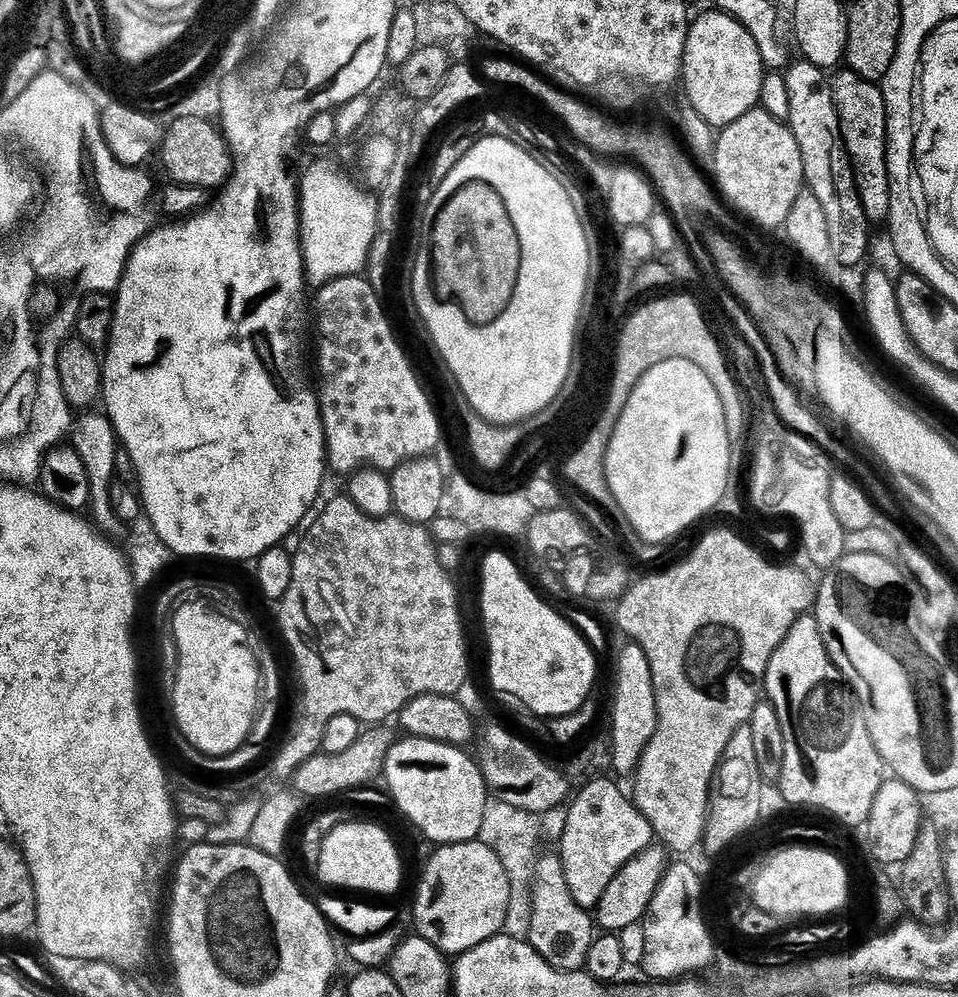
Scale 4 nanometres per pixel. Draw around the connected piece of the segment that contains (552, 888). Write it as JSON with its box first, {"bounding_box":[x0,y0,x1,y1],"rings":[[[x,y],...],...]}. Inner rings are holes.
{"bounding_box":[527,851,594,972],"rings":[[[541,851],[535,857],[533,870],[533,914],[527,941],[546,958],[550,966],[560,972],[579,972],[586,962],[586,954],[590,954],[590,946],[594,939],[594,916],[589,909],[578,906],[574,902],[574,894],[570,894],[570,885],[566,883],[566,870],[562,866],[559,851]]]}

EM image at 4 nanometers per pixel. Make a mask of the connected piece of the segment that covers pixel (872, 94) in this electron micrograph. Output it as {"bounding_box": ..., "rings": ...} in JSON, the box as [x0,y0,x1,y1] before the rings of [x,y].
{"bounding_box":[831,70,890,225],"rings":[[[851,70],[837,71],[831,77],[832,97],[834,106],[838,110],[838,122],[842,130],[844,145],[848,151],[848,157],[852,159],[852,169],[856,179],[856,189],[862,202],[862,210],[866,210],[866,218],[869,225],[887,225],[890,214],[890,174],[888,173],[888,111],[884,94],[879,83],[867,80]]]}

